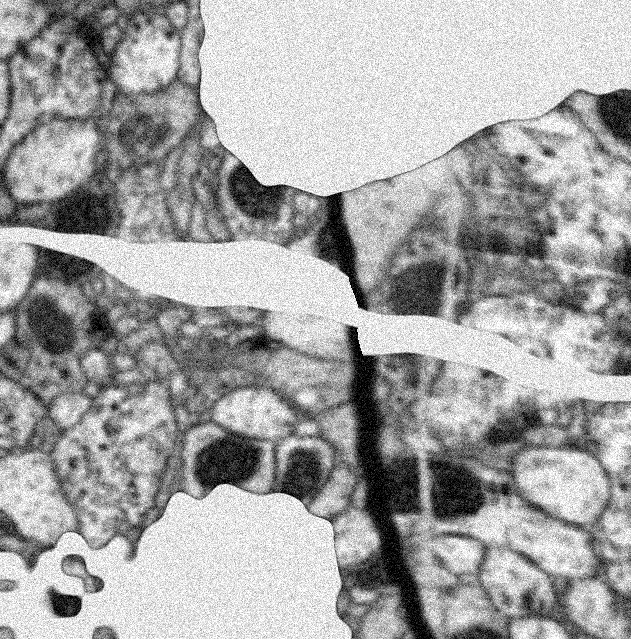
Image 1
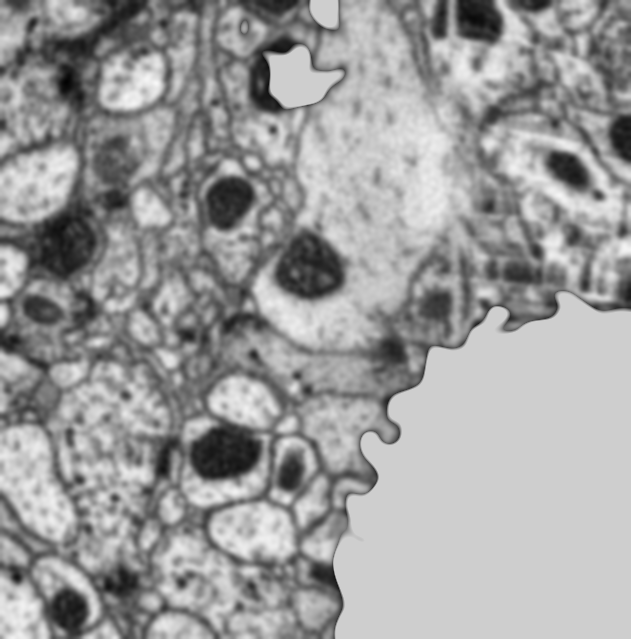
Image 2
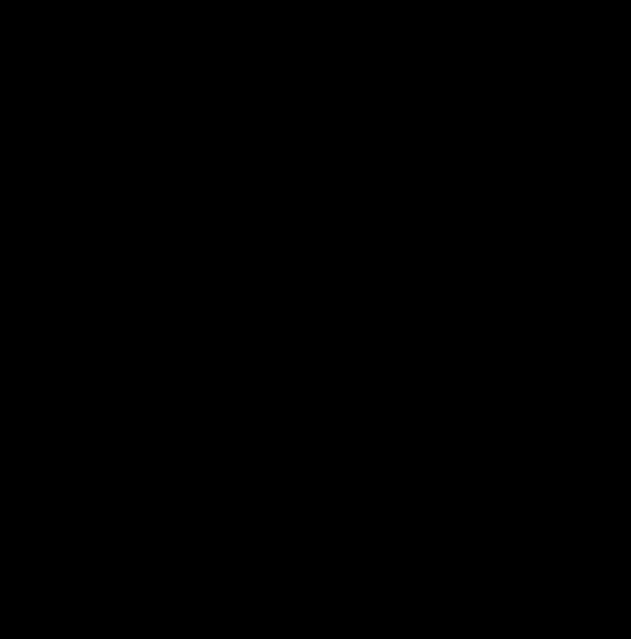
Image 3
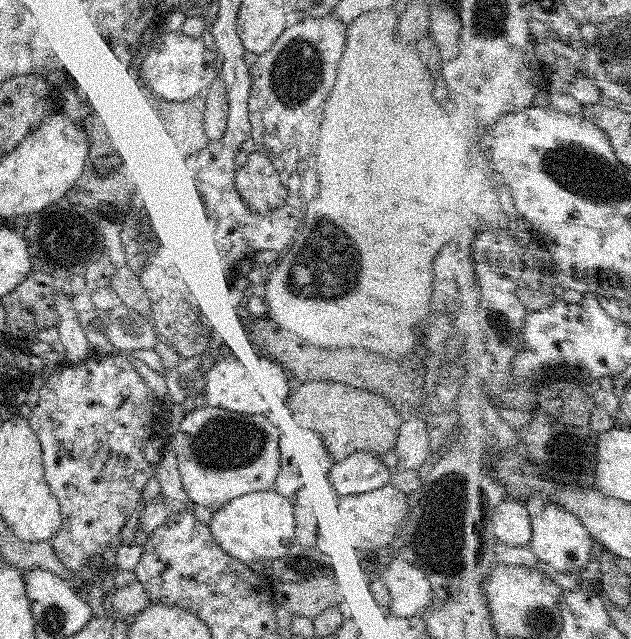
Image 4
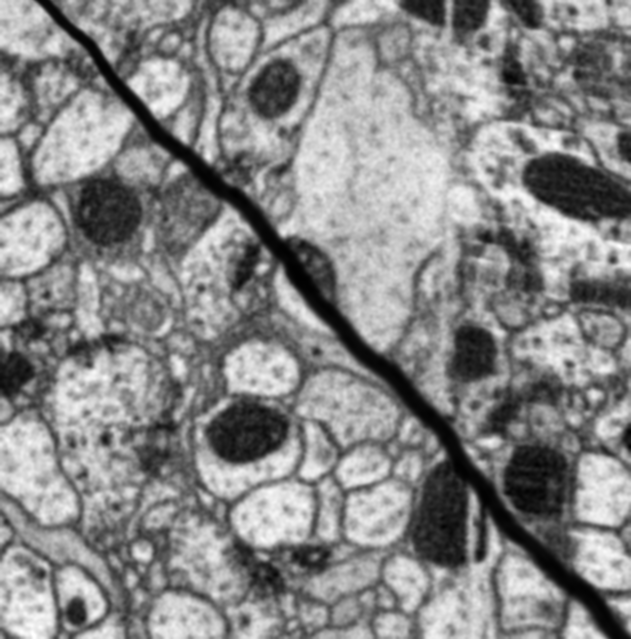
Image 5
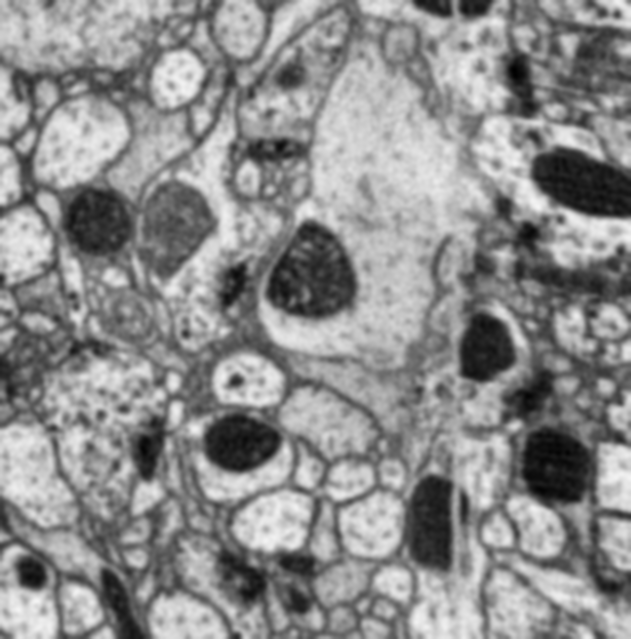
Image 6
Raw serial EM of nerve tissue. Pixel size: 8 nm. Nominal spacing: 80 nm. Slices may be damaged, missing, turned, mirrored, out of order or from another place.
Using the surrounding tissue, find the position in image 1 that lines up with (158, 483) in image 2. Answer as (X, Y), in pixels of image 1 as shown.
(162, 495)

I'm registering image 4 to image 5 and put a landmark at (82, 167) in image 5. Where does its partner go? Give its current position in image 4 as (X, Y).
(48, 190)

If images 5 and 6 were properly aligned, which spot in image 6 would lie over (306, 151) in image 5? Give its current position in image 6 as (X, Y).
(319, 139)

